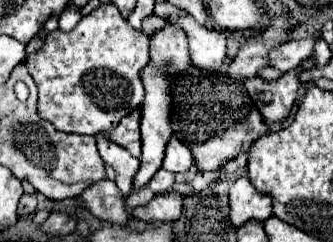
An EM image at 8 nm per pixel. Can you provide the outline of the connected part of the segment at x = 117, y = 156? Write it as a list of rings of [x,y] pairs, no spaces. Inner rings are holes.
[[[101,133],[95,135],[95,139],[97,139],[97,149],[99,149],[103,161],[105,161],[107,165],[111,165],[111,167],[115,169],[115,173],[117,173],[117,179],[115,179],[117,187],[119,187],[125,195],[129,195],[131,189],[133,189],[133,187],[131,187],[133,175],[135,175],[137,169],[139,169],[139,159],[135,159],[127,149],[115,145],[115,143],[109,141],[107,137],[103,137]]]

